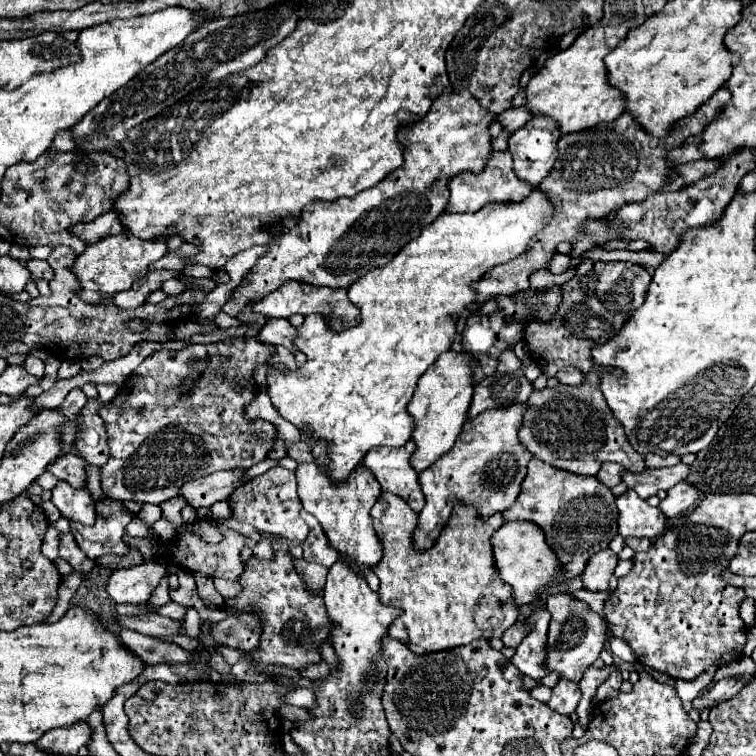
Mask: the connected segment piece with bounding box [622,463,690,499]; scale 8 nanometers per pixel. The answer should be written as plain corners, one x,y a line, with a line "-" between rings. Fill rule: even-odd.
678,463
674,467
662,467
662,469
646,469
644,473
624,473
622,481
634,489
642,499
648,499
650,495
656,495
656,491
664,489
668,491
676,483
684,481
686,475
690,475
690,465

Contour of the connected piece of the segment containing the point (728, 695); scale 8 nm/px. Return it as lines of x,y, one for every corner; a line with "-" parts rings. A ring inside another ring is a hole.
734,677
722,679
722,681
718,681
714,687
706,689
700,697
696,697
696,699
692,701
692,707
694,707
698,713
702,713
702,711
712,709
714,705
726,701
726,699
732,699
734,695
740,693
740,689
742,689
742,685
740,685

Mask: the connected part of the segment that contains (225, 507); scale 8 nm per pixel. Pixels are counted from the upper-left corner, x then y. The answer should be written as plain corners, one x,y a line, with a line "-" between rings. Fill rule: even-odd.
218,501
211,506
211,517
216,520
227,519
231,511
227,501

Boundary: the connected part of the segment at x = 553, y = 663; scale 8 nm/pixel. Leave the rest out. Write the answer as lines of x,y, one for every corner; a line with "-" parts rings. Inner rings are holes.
570,593
548,595
546,609
552,613
548,641
546,641
546,659
544,665
550,673
558,673
560,677
578,683
584,671
598,659
604,641
606,641
606,625
596,611
584,601
576,601

